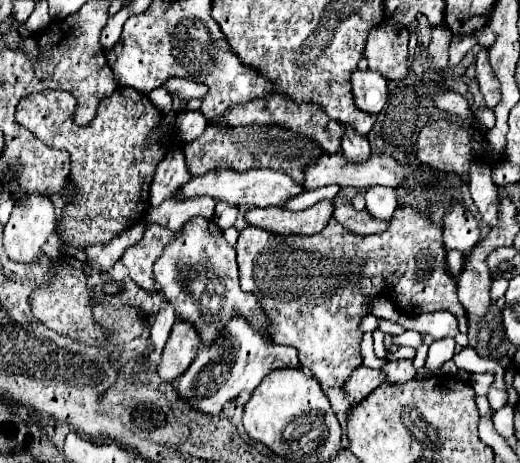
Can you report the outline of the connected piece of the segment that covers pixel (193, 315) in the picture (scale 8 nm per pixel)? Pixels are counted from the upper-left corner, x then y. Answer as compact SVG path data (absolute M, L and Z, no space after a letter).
M197 216L183 224L181 232L175 234L173 242L165 244L161 256L153 264L155 280L165 298L175 306L181 320L187 320L197 328L203 342L213 342L221 336L219 328L223 328L223 324L235 314L245 316L249 324L269 340L269 322L261 312L257 298L239 288L235 258L235 248L225 242L223 230L213 220Z

